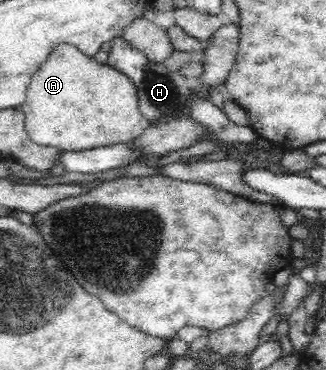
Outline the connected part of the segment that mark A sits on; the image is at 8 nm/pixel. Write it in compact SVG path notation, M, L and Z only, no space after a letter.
M61 44L33 74L24 103L24 129L29 139L42 147L59 148L61 152L78 152L84 149L128 144L137 139L146 128L143 114L138 108L138 97L133 81L124 73L106 64L99 64L75 46Z

